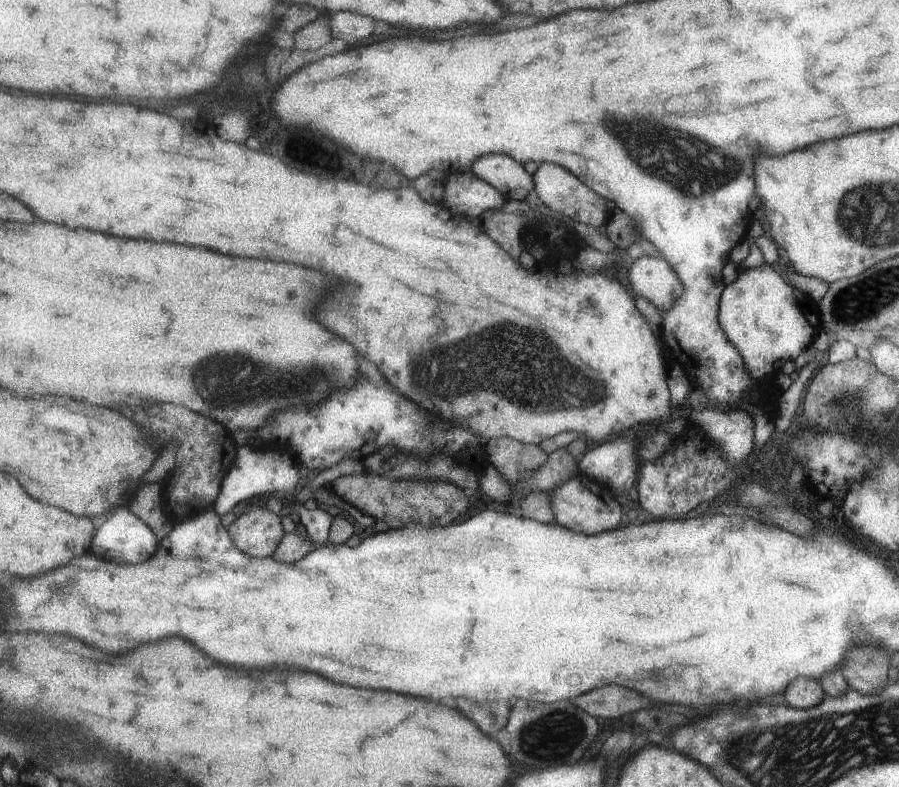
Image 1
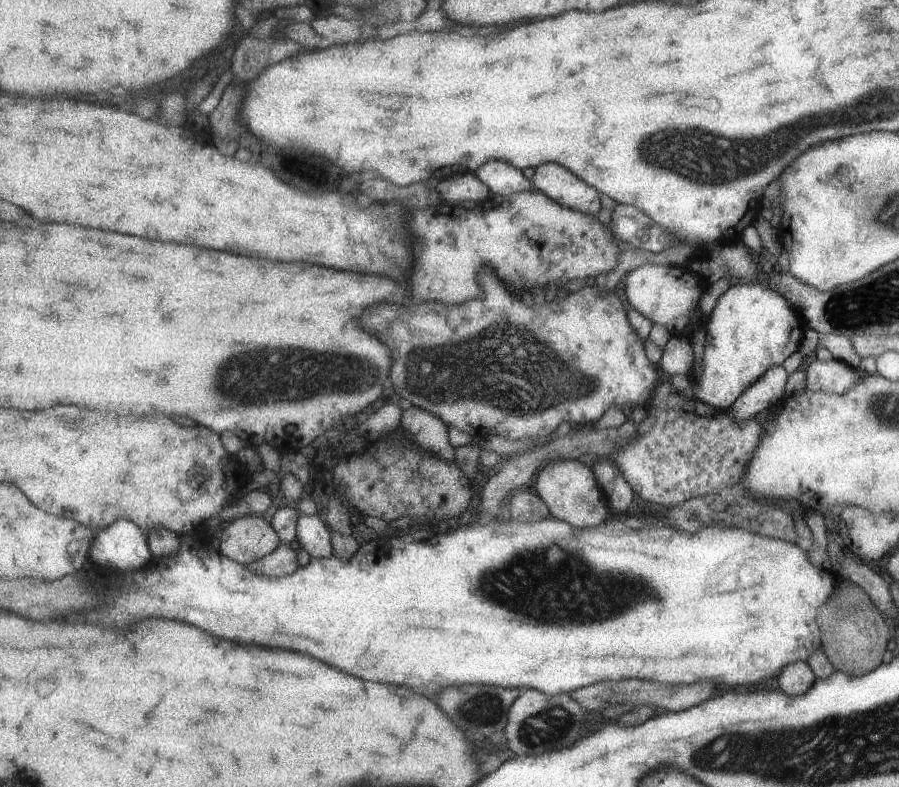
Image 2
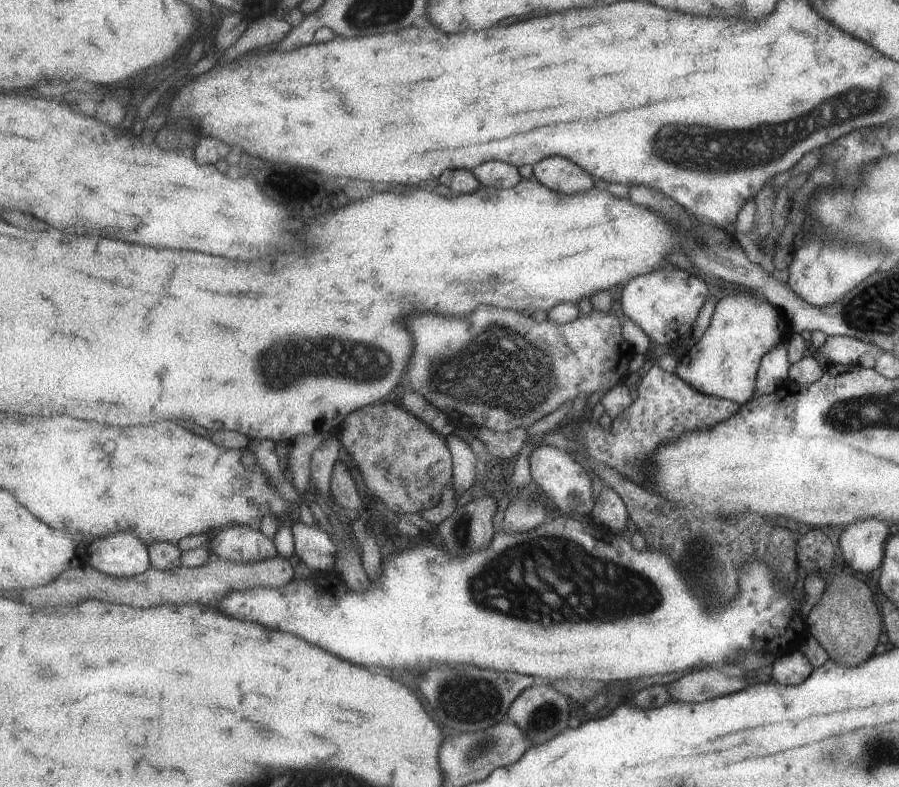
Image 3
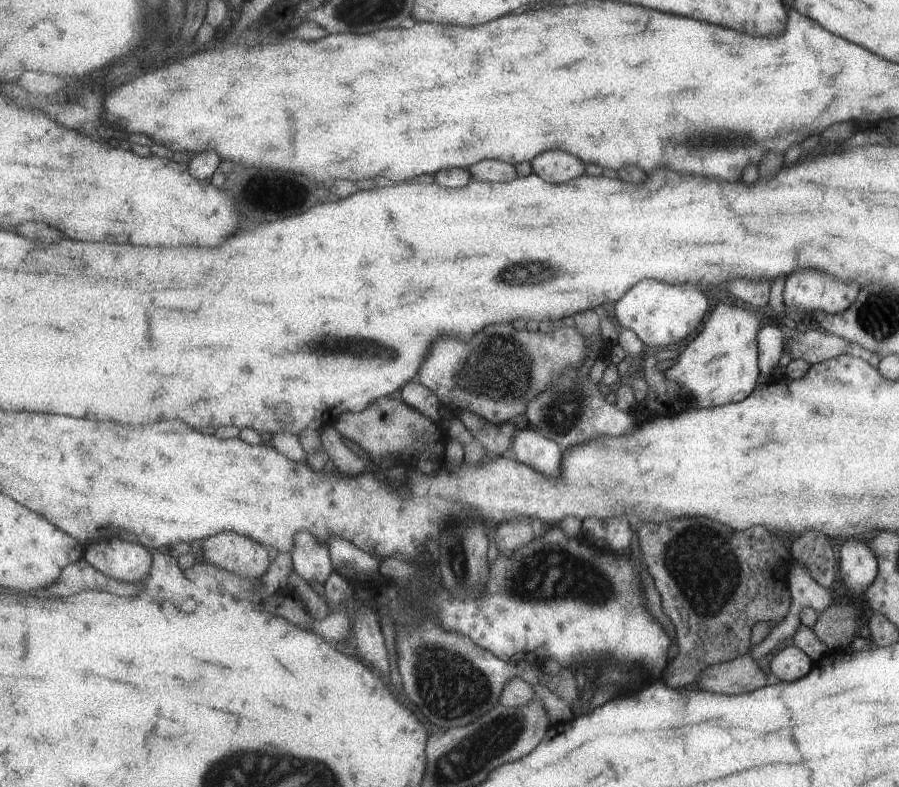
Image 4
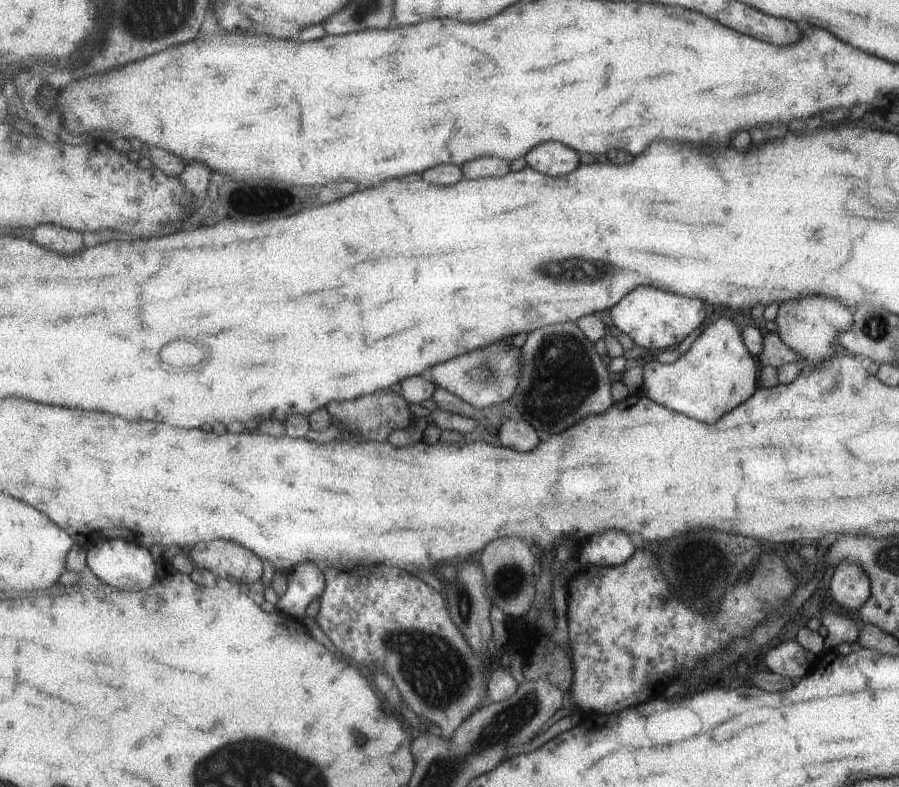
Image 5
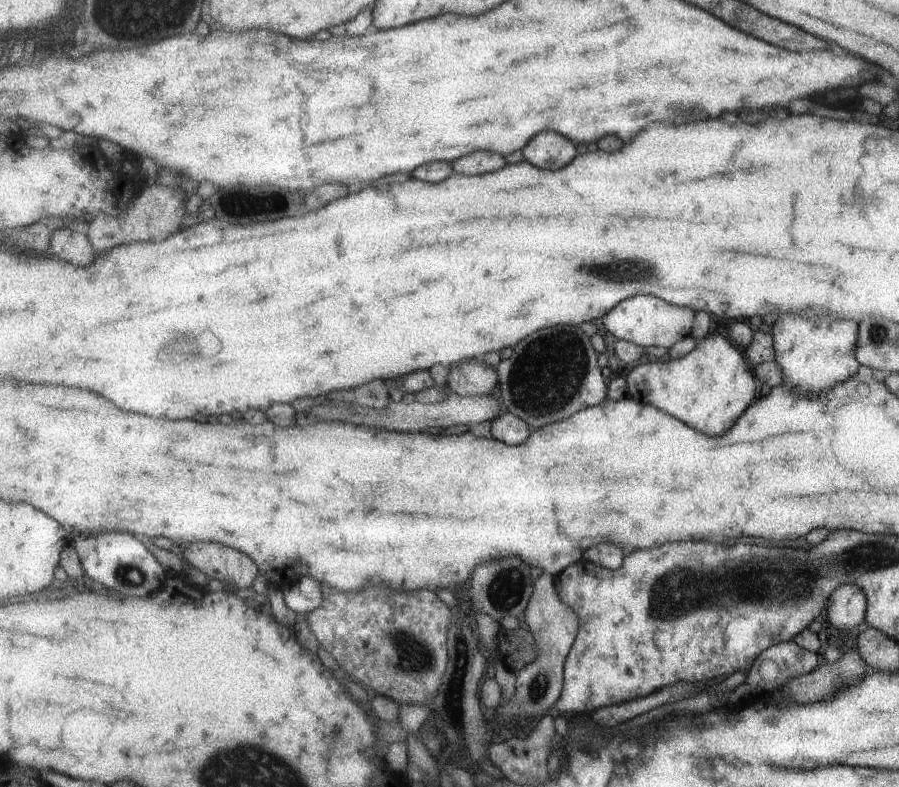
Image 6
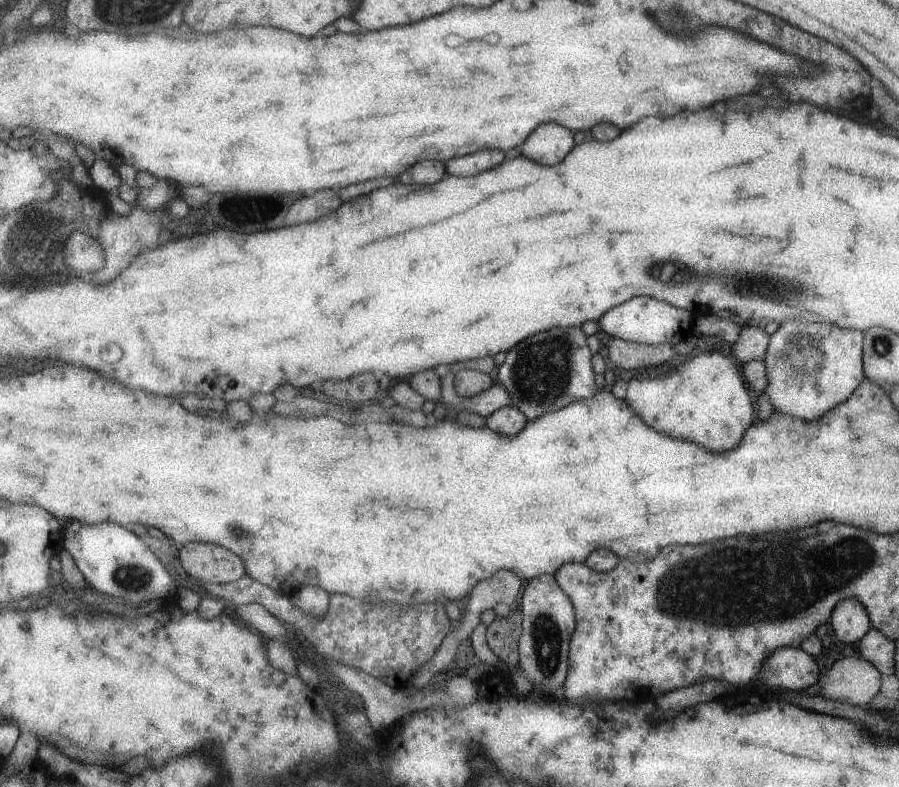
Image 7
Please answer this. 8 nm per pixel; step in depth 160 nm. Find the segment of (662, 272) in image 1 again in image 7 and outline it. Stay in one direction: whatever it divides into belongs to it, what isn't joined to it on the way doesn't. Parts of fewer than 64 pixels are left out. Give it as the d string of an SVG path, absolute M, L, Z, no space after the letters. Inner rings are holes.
M639 296L621 306L615 306L600 318L599 323L602 330L611 337L646 345L663 344L663 342L677 344L679 340L685 340L687 336L691 336L691 326L693 326L688 310L654 298L645 298L645 296Z

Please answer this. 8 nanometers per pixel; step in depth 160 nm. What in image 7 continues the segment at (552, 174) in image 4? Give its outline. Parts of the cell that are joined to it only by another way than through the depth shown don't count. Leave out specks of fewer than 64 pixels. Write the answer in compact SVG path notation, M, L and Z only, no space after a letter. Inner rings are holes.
M557 122L541 124L525 142L523 154L535 162L553 166L575 148L575 134Z

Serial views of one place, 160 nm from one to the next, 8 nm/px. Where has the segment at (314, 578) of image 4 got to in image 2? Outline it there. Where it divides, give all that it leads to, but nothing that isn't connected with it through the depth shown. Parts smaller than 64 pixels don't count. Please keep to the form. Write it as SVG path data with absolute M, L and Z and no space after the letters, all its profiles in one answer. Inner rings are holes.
M302 514L297 527L299 544L312 558L324 559L334 554L331 528L321 516Z

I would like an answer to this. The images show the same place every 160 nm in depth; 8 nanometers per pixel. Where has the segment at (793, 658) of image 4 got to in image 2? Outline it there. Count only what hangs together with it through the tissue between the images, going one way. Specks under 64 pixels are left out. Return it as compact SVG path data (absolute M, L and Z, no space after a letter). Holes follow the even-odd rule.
M802 660L788 662L775 676L778 686L785 694L797 696L807 692L816 679L809 665Z

